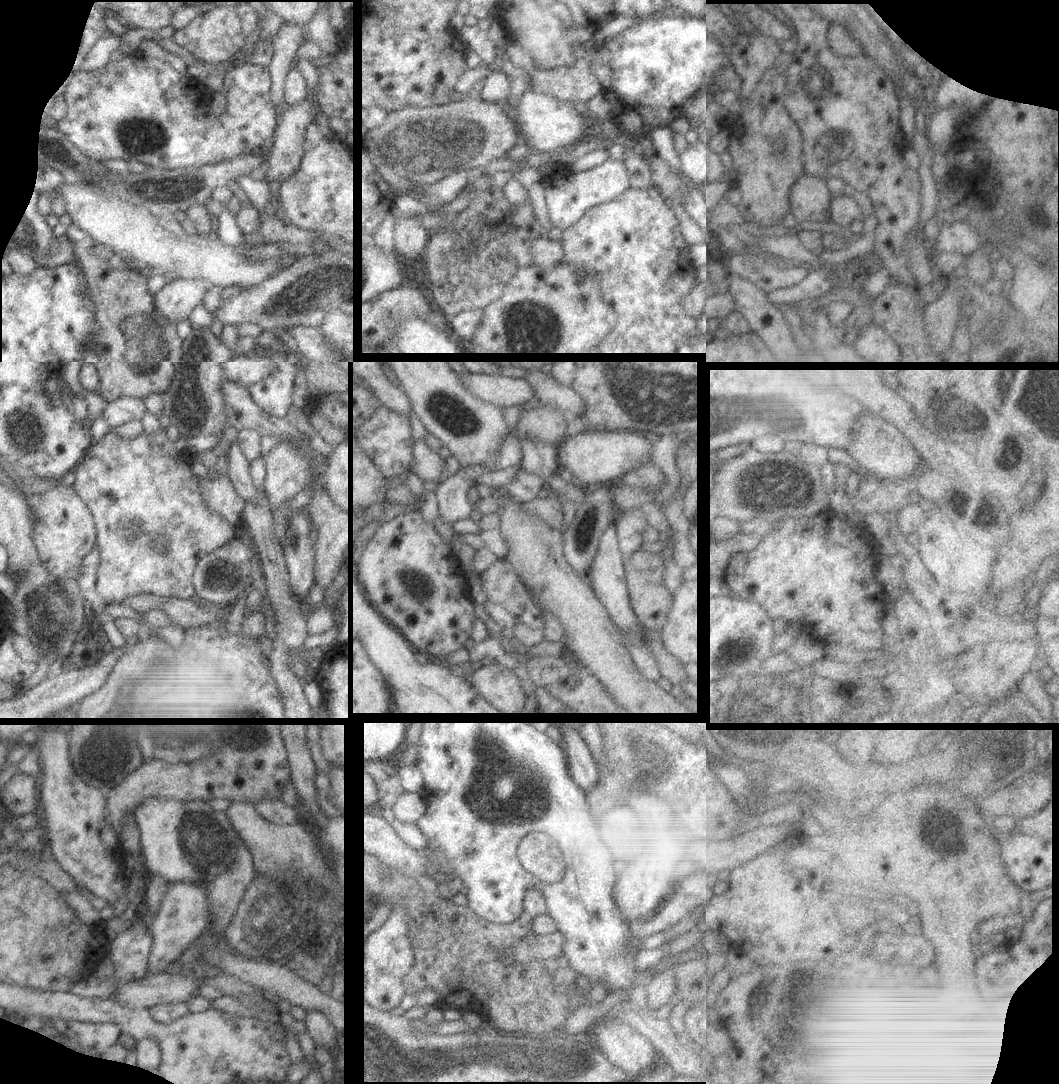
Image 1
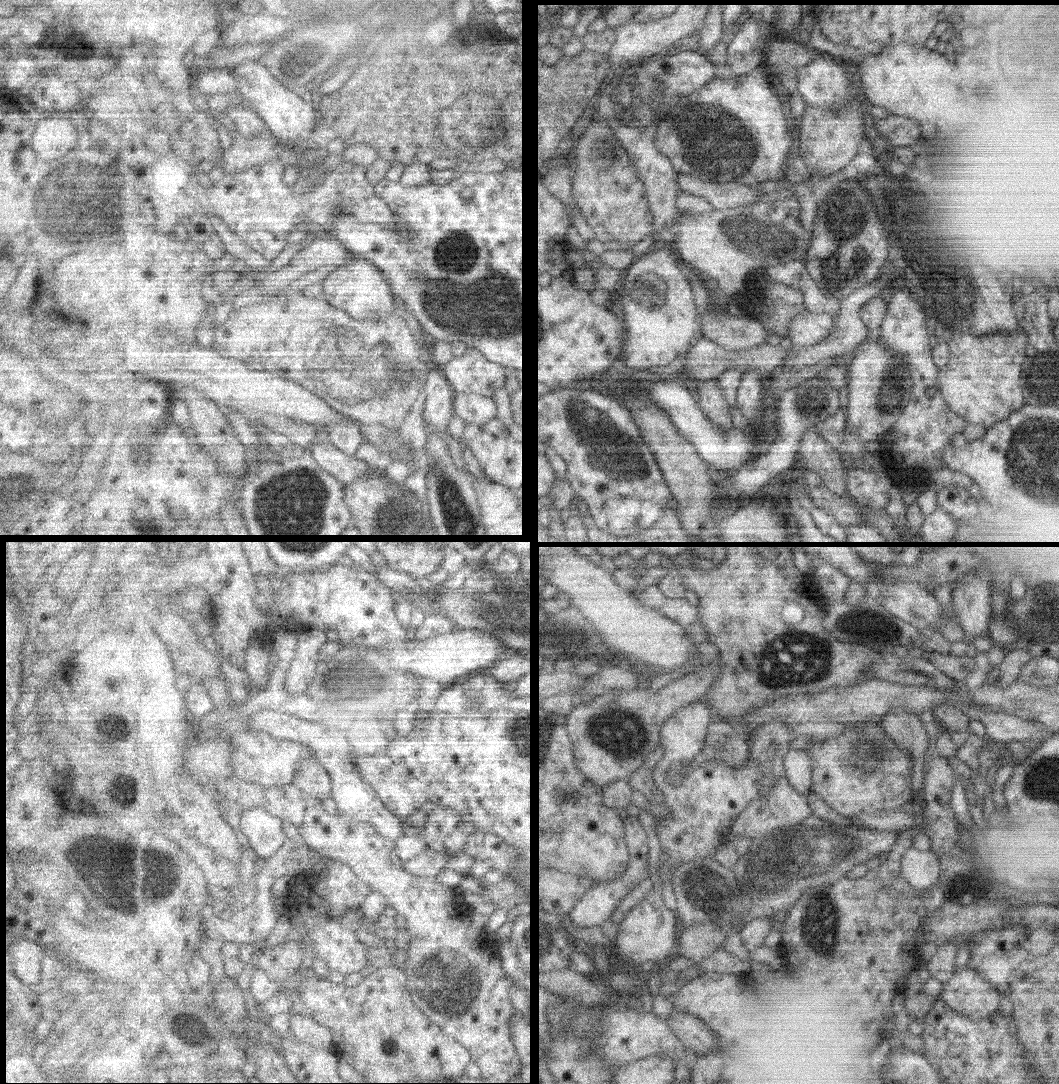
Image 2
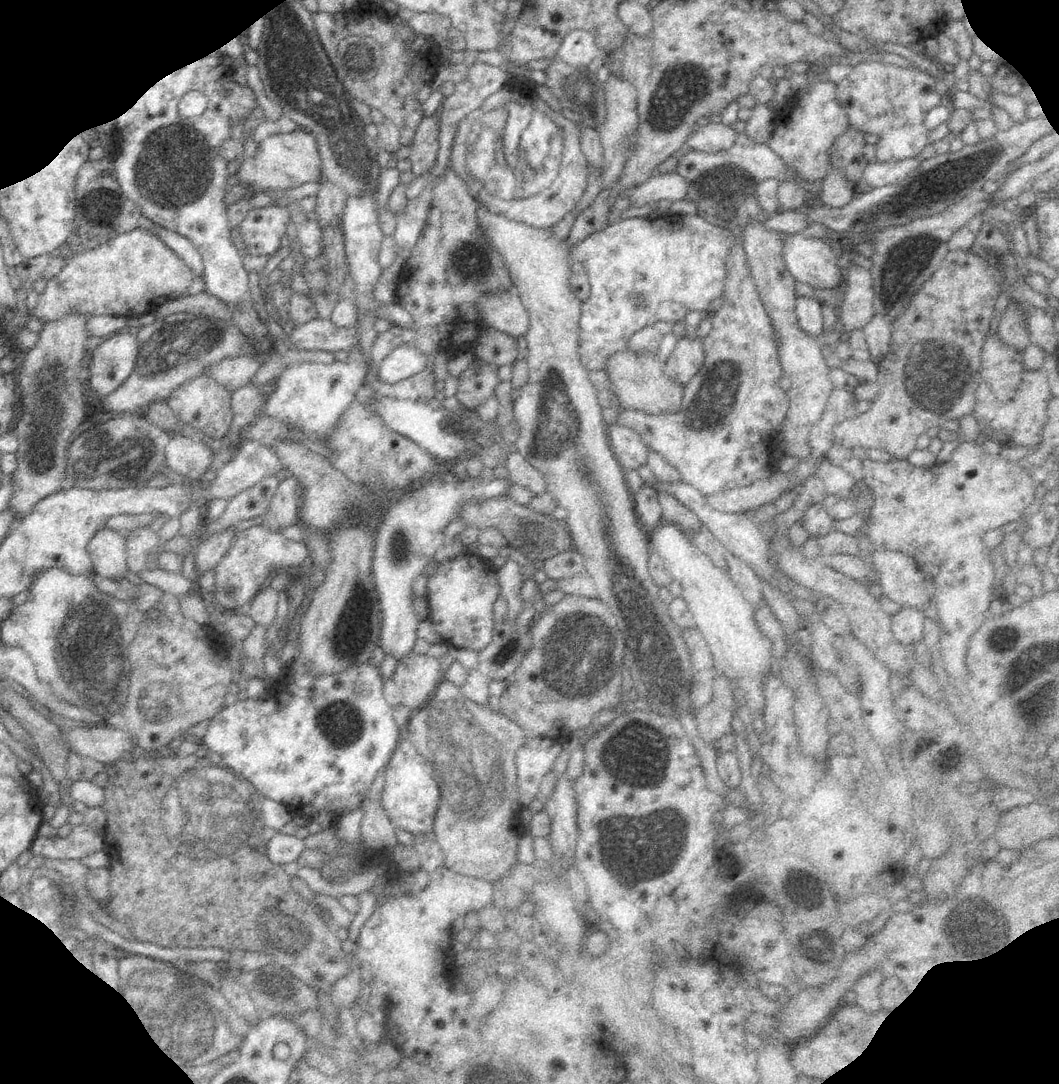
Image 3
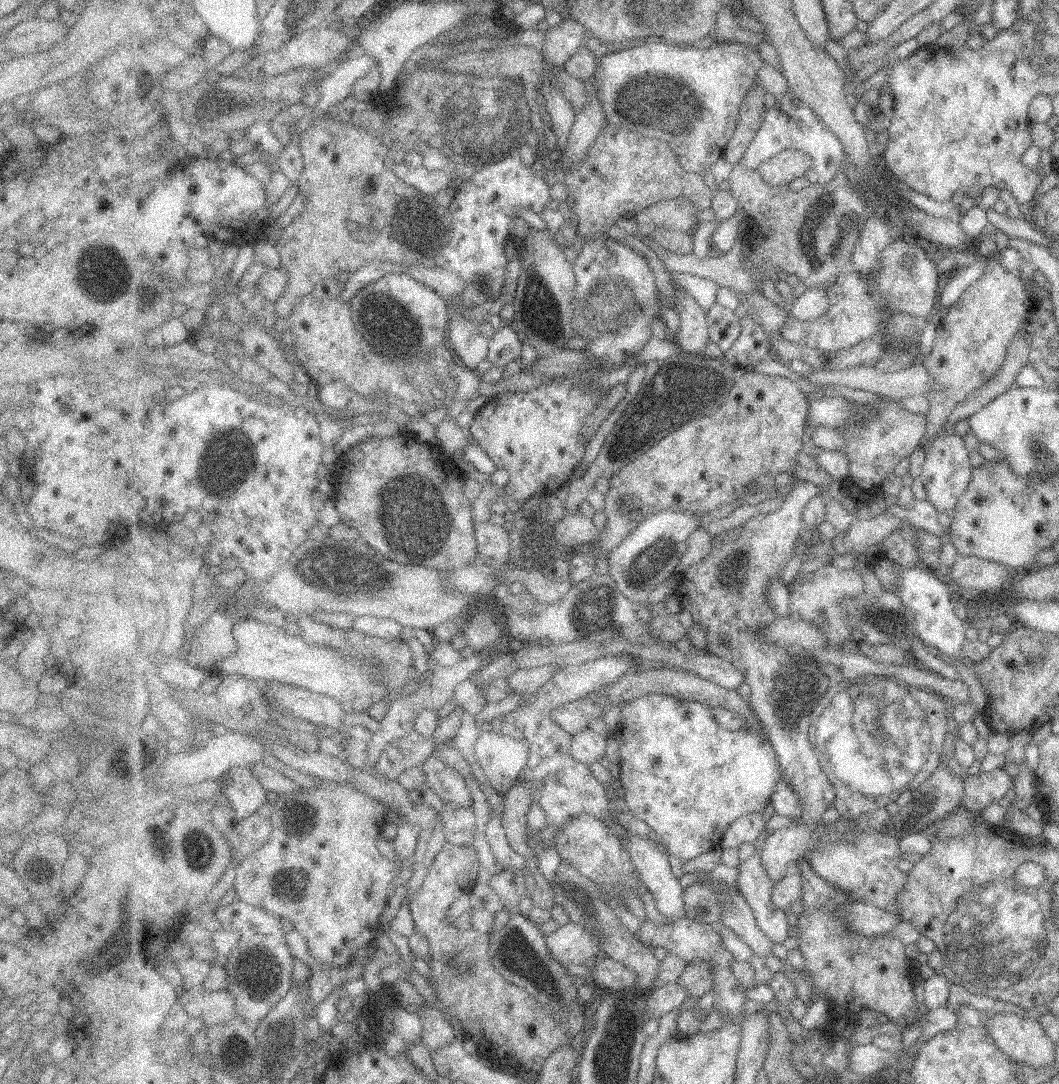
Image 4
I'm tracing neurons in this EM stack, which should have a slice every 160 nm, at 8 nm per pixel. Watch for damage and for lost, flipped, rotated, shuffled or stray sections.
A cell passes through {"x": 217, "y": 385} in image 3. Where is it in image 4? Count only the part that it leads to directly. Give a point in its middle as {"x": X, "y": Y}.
{"x": 910, "y": 280}

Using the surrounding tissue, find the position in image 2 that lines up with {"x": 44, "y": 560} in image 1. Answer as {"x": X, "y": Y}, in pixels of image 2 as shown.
{"x": 978, "y": 354}

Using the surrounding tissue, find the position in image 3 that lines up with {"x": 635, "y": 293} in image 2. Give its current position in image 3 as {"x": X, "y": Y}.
{"x": 264, "y": 600}

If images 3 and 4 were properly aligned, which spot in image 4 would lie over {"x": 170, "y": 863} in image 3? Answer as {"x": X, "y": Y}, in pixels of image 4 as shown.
{"x": 458, "y": 65}

